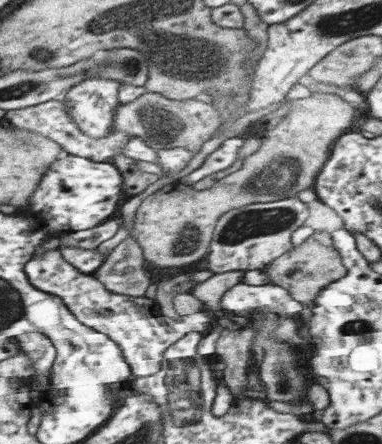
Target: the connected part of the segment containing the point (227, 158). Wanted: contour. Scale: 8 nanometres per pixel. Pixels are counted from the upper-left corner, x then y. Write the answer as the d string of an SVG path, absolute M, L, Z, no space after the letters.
M228 138L224 140L212 154L206 156L204 164L198 166L196 170L190 172L190 176L184 176L182 180L178 180L180 184L186 184L186 186L192 186L196 184L198 180L202 178L208 178L212 176L214 172L220 172L220 170L226 170L228 166L232 166L232 162L238 158L240 154L240 148L244 146L244 138Z

